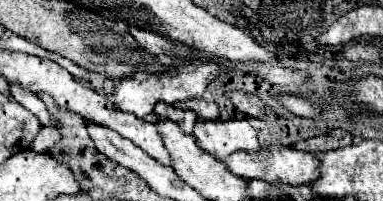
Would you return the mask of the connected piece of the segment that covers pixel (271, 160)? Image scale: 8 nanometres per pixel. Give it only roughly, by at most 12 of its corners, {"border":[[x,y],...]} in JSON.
{"border":[[281,145],[237,151],[237,177],[307,185],[319,177],[317,155]]}

